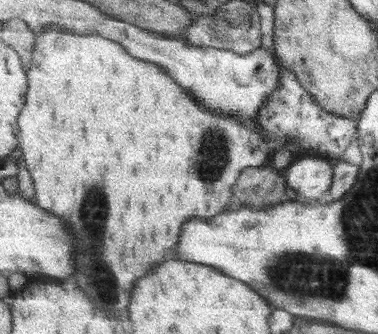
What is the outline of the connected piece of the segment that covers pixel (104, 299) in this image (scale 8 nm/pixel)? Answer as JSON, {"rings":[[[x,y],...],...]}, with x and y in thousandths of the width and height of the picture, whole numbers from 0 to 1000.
{"rings":[[[135,75],[135,81],[119,81],[119,93],[98,105],[93,141],[87,195],[71,216],[74,281],[69,287],[69,317],[61,320],[58,338],[50,344],[48,371],[53,383],[53,449],[66,488],[71,488],[71,503],[82,512],[82,527],[90,530],[95,608],[114,617],[114,623],[124,623],[124,629],[135,629],[146,647],[167,653],[175,665],[188,665],[188,677],[193,677],[193,689],[209,713],[209,725],[198,725],[198,766],[209,772],[204,778],[209,796],[193,814],[201,826],[201,847],[220,862],[220,871],[241,889],[254,913],[280,925],[288,943],[310,943],[315,952],[325,934],[344,940],[347,883],[354,880],[357,844],[368,844],[368,835],[378,826],[399,820],[410,799],[421,799],[421,787],[431,787],[450,769],[455,754],[463,754],[463,740],[474,737],[474,704],[484,695],[484,671],[495,668],[505,650],[569,653],[569,647],[619,617],[624,602],[619,557],[640,515],[659,500],[709,497],[722,458],[754,437],[759,407],[770,407],[770,419],[780,425],[778,443],[796,443],[802,452],[812,449],[812,455],[828,449],[831,458],[849,467],[899,479],[913,467],[913,455],[923,449],[923,437],[934,431],[939,401],[947,398],[947,359],[929,359],[865,335],[865,326],[857,326],[831,296],[828,281],[802,263],[802,251],[778,228],[778,219],[770,219],[741,192],[735,198],[743,207],[743,216],[738,216],[738,231],[743,231],[738,237],[738,266],[728,266],[706,290],[706,308],[696,308],[696,320],[685,323],[683,359],[690,383],[696,383],[696,398],[690,398],[690,392],[669,392],[653,374],[643,377],[643,365],[632,365],[622,347],[590,347],[590,341],[558,332],[542,308],[532,308],[532,296],[505,284],[505,275],[495,272],[481,251],[444,228],[431,204],[394,183],[357,174],[320,129],[257,105],[257,99],[214,105],[188,99],[188,93],[177,93],[156,75]]]}

